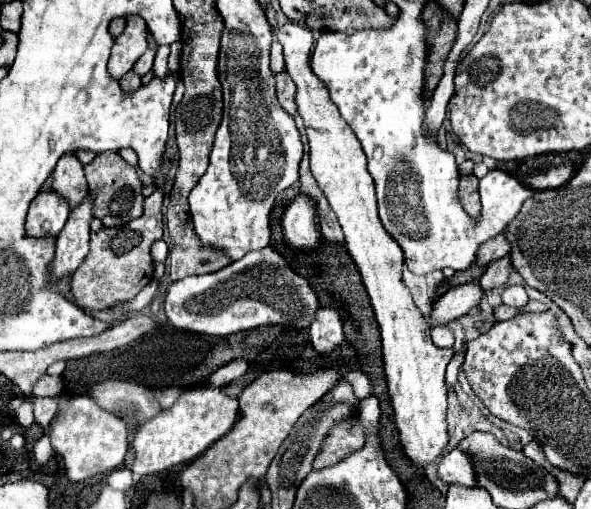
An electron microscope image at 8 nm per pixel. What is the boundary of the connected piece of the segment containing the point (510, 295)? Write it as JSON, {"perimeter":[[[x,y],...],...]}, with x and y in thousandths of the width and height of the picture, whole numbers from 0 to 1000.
{"perimeter":[[[860,560],[849,572],[849,591],[863,603],[887,603],[893,595],[893,580],[883,560]]]}

